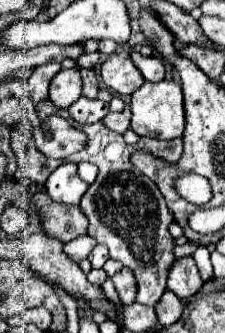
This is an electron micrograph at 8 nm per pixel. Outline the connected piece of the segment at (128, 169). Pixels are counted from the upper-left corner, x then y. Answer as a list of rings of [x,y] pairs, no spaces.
[[[102,121],[96,125],[84,125],[82,131],[88,135],[88,145],[80,153],[68,157],[68,161],[90,161],[100,169],[96,181],[82,197],[82,209],[90,221],[88,235],[108,247],[110,259],[116,259],[134,271],[138,281],[136,301],[142,305],[154,305],[154,301],[166,291],[166,269],[170,267],[170,261],[174,261],[176,245],[168,231],[174,223],[174,215],[168,211],[160,189],[130,163],[130,153],[148,151],[174,164],[183,152],[182,138],[158,141],[160,139],[154,137],[140,137],[136,144],[128,145],[120,133],[110,131]]]

